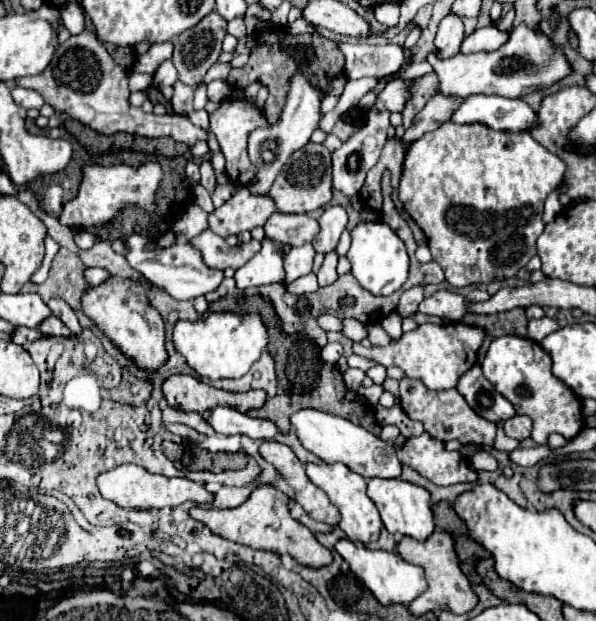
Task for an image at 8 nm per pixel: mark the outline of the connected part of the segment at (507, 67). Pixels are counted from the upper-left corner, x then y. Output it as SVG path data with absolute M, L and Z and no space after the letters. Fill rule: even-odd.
M517 26L509 32L509 40L493 52L477 52L477 54L457 54L447 60L439 60L433 52L429 52L427 62L439 76L439 92L471 96L471 94L499 94L505 98L521 98L537 90L545 90L573 72L573 66L565 58L561 46L543 32L535 32L527 26Z

